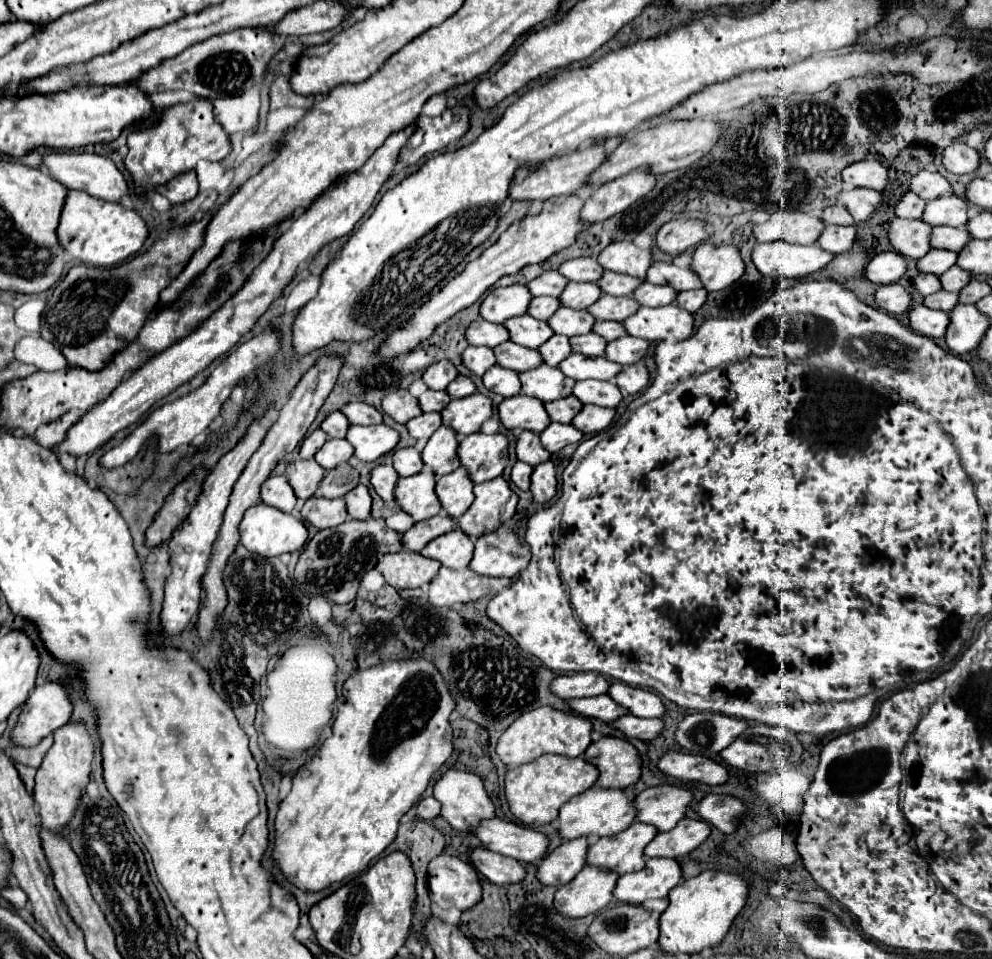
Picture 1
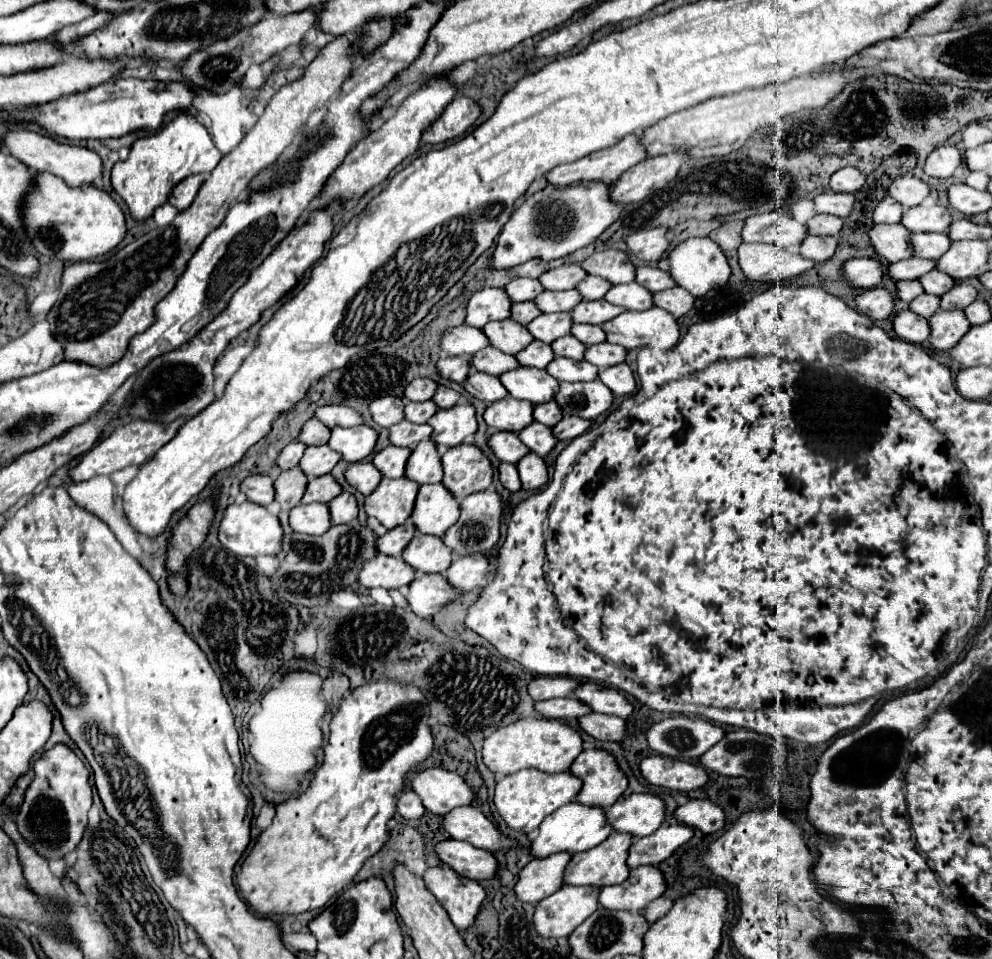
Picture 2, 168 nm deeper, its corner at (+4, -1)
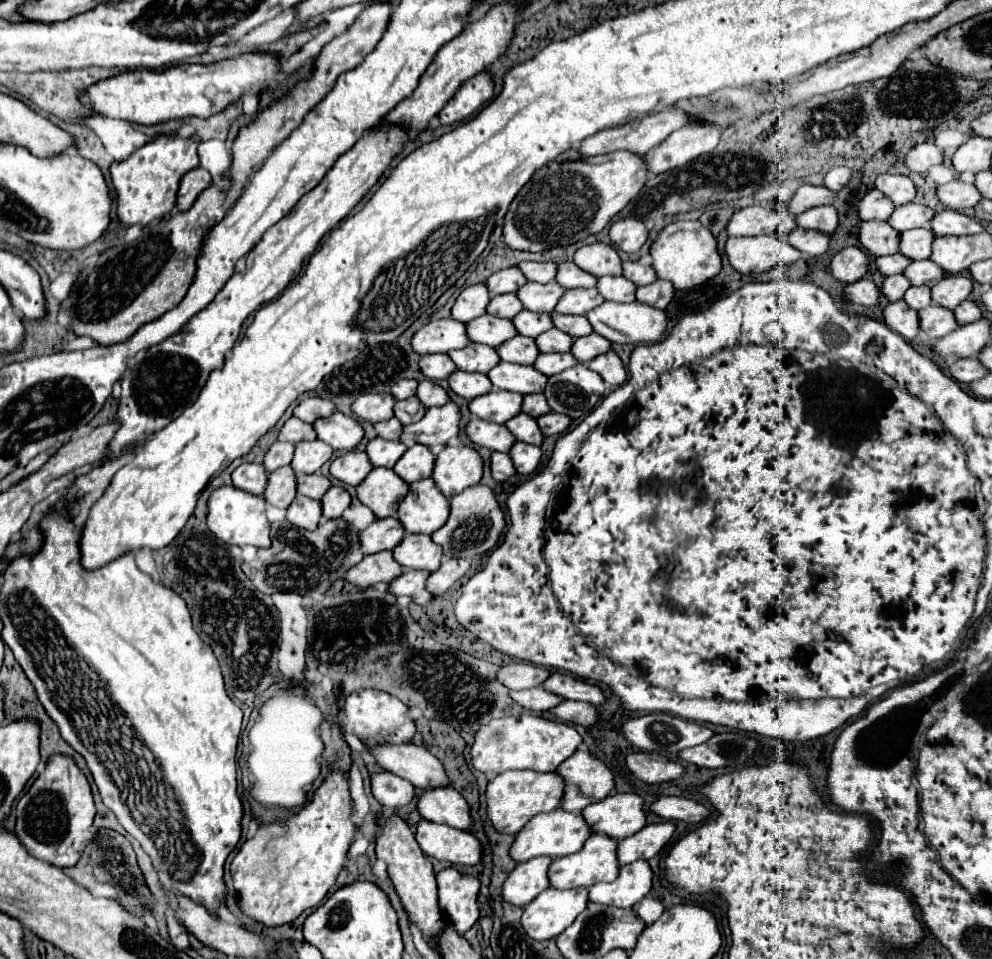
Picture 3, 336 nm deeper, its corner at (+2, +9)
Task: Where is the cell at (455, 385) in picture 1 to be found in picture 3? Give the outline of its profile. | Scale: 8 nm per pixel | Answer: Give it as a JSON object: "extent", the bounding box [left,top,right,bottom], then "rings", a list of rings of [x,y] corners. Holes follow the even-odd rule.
{"extent":[416,380,448,408],"rings":[[[422,380],[418,384],[418,390],[416,390],[416,396],[418,400],[426,406],[426,408],[432,408],[432,406],[444,406],[448,402],[448,394],[434,382],[430,380]]]}

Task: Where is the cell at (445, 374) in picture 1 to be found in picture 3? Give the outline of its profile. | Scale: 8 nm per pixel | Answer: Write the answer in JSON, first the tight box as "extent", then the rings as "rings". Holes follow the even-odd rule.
{"extent":[390,380,418,400],"rings":[[[398,380],[390,388],[390,394],[394,396],[394,400],[404,400],[404,398],[414,396],[416,394],[416,388],[418,388],[418,382],[416,380]]]}

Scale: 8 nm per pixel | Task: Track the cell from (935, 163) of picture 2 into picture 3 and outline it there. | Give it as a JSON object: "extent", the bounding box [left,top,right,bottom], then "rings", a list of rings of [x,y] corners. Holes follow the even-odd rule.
{"extent":[904,144,942,172],"rings":[[[918,144],[914,148],[908,150],[906,158],[904,158],[904,164],[910,172],[926,172],[930,166],[934,164],[940,164],[942,162],[942,150],[934,144]]]}

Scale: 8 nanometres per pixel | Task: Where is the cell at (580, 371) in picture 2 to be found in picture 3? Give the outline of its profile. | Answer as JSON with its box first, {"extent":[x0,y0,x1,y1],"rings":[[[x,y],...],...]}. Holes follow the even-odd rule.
{"extent":[534,352,578,376],"rings":[[[568,352],[566,354],[540,354],[534,362],[534,368],[546,376],[554,376],[554,374],[558,374],[574,364],[578,364],[578,362]]]}

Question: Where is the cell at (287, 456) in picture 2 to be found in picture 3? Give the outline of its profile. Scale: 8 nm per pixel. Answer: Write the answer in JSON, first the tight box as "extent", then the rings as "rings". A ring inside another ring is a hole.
{"extent":[264,442,294,472],"rings":[[[274,442],[270,446],[270,450],[264,456],[264,468],[266,472],[274,472],[286,464],[292,462],[294,456],[294,444],[290,442]]]}

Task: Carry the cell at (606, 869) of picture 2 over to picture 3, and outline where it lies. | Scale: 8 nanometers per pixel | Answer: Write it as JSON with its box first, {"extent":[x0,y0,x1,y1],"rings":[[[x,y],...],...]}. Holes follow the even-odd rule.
{"extent":[548,834,618,890],"rings":[[[592,834],[580,852],[570,854],[566,858],[556,858],[550,864],[548,880],[550,886],[556,890],[568,890],[568,888],[580,888],[580,886],[592,886],[596,882],[612,882],[618,876],[618,862],[616,862],[616,846],[618,842],[612,838],[606,838],[604,834]]]}

